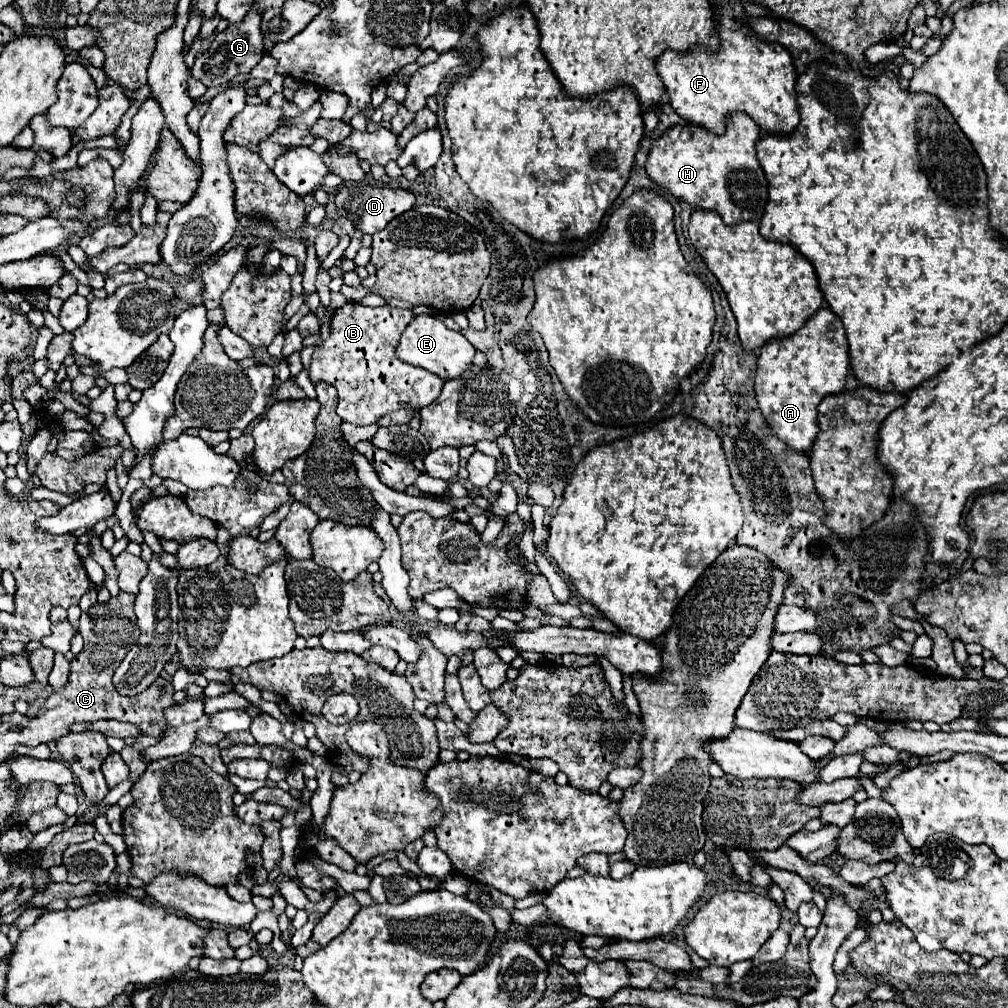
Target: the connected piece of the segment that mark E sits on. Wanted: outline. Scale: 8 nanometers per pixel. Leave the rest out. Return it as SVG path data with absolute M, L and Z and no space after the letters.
M415 316L415 320L401 334L395 354L399 360L411 366L425 368L443 380L451 380L463 376L473 366L475 348L471 346L471 342L467 342L461 332L449 330L437 316Z

